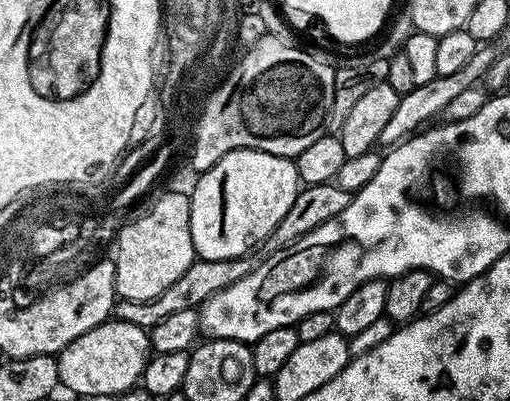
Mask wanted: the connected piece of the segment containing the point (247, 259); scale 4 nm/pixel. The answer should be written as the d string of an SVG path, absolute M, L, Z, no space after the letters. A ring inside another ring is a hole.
M339 183L304 185L297 192L290 211L286 211L284 220L278 223L275 231L262 243L262 248L257 247L242 257L197 259L193 261L190 268L182 271L182 275L178 275L178 279L174 279L174 283L170 283L170 287L166 287L166 291L162 291L162 295L149 301L117 300L114 306L115 316L126 323L134 323L134 327L142 327L146 331L151 331L159 321L166 319L166 315L175 315L177 311L196 309L211 299L218 291L238 283L238 279L253 273L260 266L266 254L276 253L278 250L286 248L291 242L297 241L298 238L306 236L307 233L318 227L322 227L322 223L334 219L334 215L346 211L346 207L350 207L352 199L353 194L348 193ZM291 221L292 229L288 229L288 224Z

